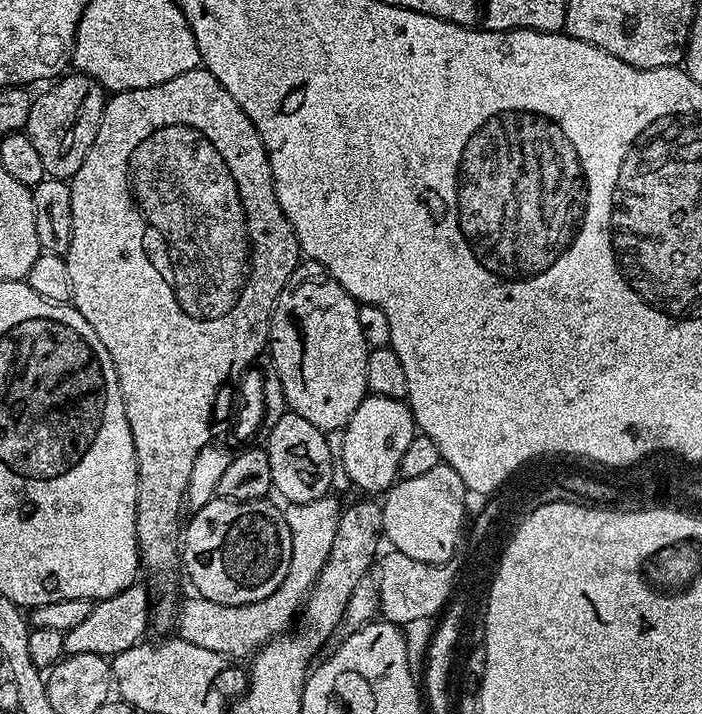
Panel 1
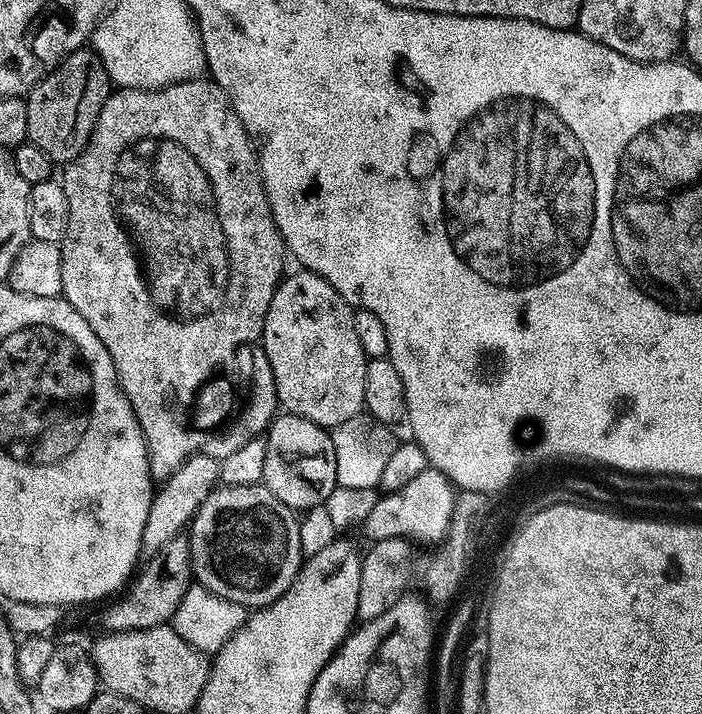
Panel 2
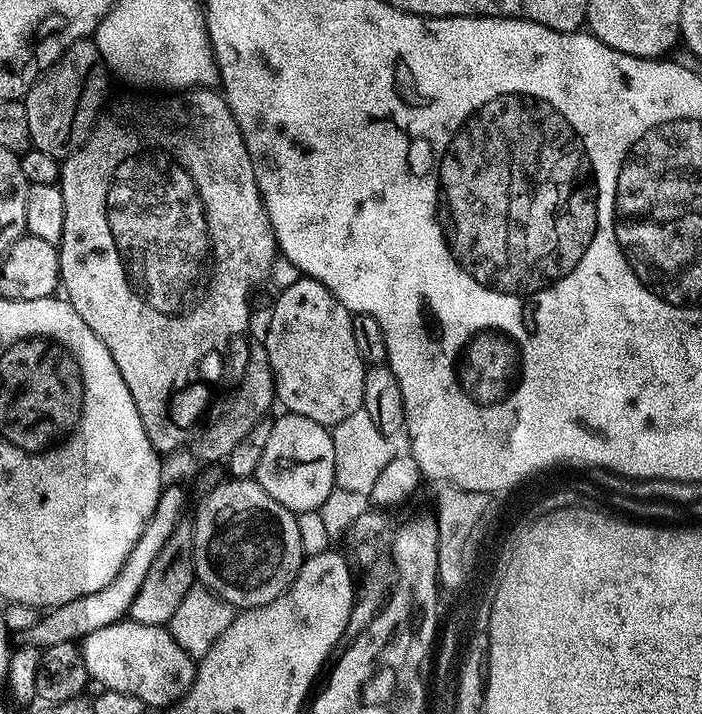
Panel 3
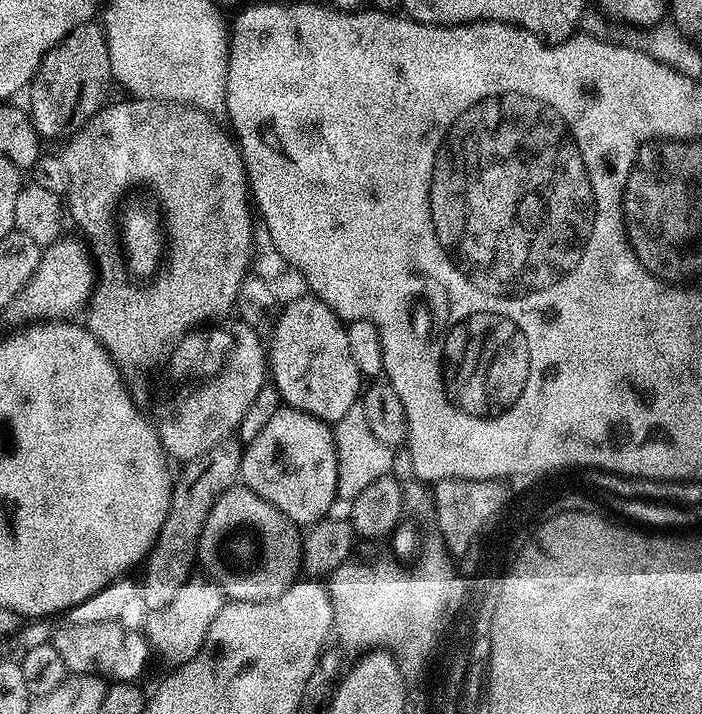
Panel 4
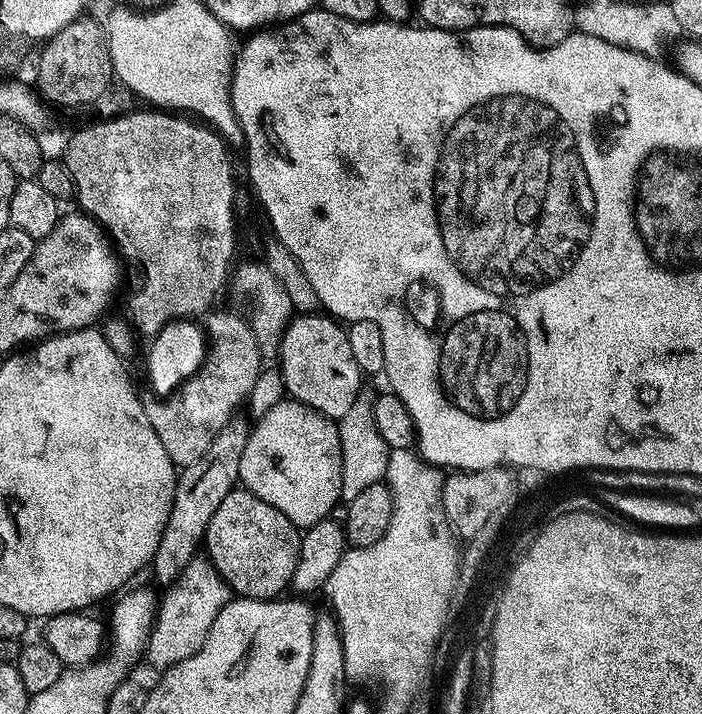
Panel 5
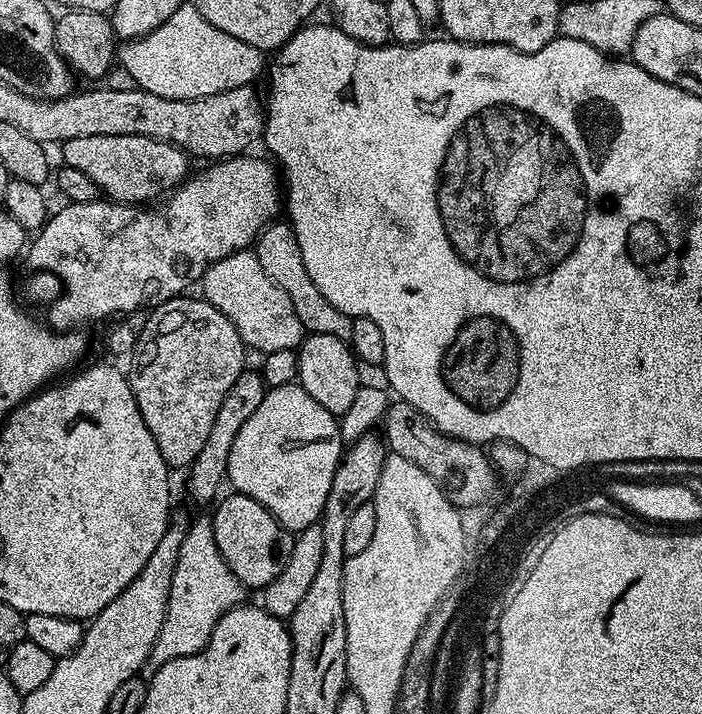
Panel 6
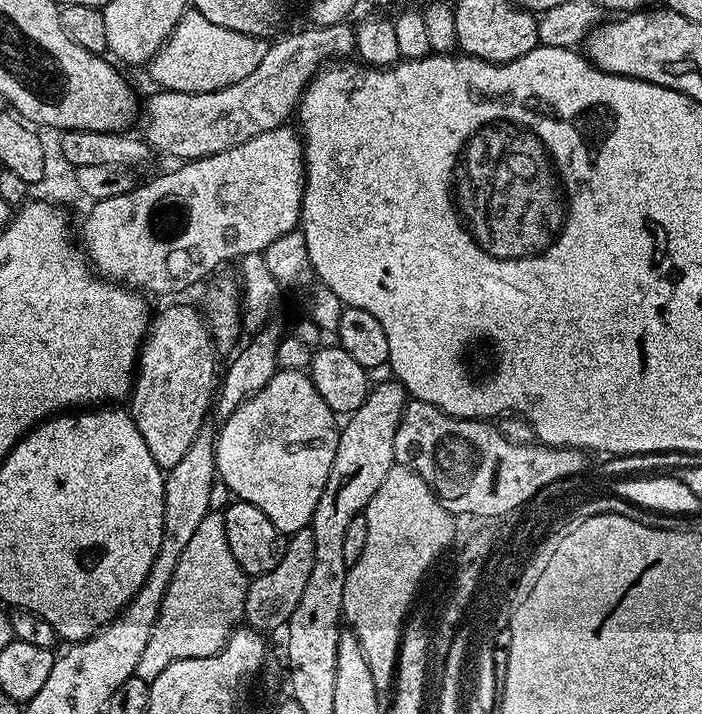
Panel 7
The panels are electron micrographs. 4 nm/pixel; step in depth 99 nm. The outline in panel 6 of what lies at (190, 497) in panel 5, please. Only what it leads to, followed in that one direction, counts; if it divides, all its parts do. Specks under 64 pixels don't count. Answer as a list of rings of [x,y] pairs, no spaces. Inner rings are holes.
[[[246,370],[230,386],[230,394],[222,398],[222,406],[218,406],[218,418],[214,418],[214,427],[210,430],[210,435],[206,438],[206,446],[198,450],[198,458],[187,469],[188,492],[196,500],[217,499],[216,491],[220,488],[220,483],[225,483],[228,474],[228,459],[230,458],[230,446],[234,446],[234,438],[238,438],[238,430],[246,423],[246,418],[258,410],[266,391],[266,385],[261,378],[259,371]],[[216,496],[216,497],[215,497]]]

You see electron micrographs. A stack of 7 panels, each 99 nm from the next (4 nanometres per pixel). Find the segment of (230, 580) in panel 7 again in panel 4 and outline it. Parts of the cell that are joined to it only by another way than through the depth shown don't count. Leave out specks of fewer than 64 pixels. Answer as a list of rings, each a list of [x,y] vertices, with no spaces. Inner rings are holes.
[[[193,578],[186,586],[182,586],[182,590],[178,590],[178,595],[170,602],[170,606],[149,615],[152,617],[148,620],[146,638],[151,647],[155,651],[157,648],[172,666],[190,662],[190,658],[202,650],[202,642],[206,642],[206,630],[210,630],[210,624],[218,618],[225,603],[225,594],[218,585],[207,578]]]

